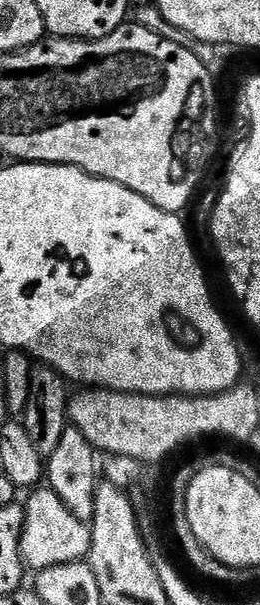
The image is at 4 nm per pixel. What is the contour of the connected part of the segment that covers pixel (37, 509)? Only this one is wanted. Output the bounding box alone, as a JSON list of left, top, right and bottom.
[21,486,91,574]

